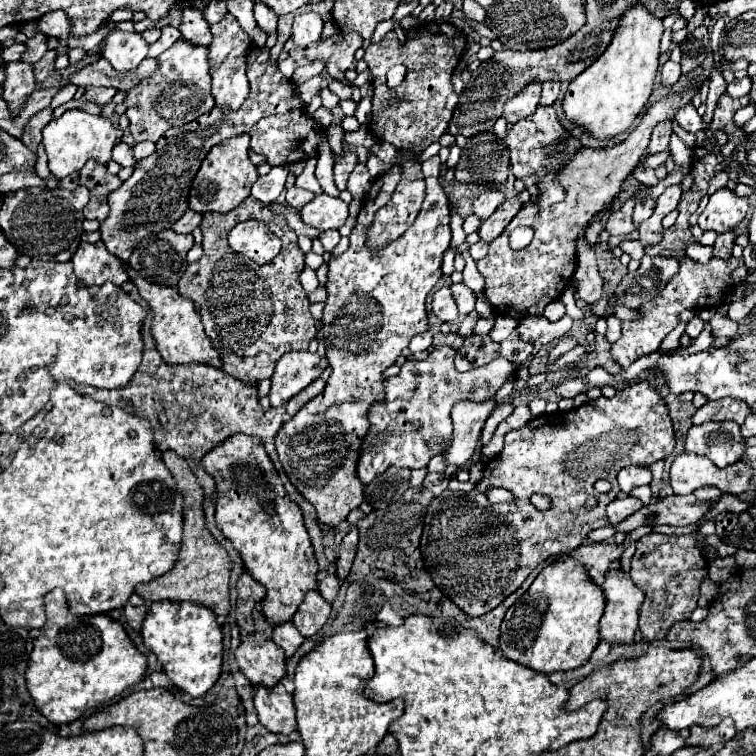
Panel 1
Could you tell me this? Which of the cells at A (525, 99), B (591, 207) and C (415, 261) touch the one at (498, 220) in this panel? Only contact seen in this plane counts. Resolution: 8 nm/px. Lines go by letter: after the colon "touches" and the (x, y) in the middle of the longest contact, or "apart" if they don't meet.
A: apart
B: touches (508, 224)
C: apart

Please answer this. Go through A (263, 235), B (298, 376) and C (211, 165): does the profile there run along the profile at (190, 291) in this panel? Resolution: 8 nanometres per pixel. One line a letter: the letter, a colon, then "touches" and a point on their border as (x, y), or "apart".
A: touches (270, 232)
B: touches (281, 356)
C: touches (238, 205)

